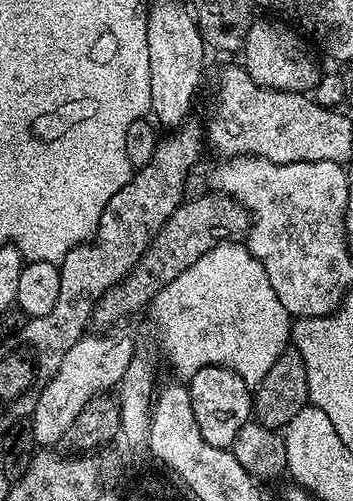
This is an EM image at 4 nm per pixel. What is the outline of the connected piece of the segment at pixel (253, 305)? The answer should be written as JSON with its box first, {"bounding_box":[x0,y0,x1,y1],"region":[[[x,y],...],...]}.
{"bounding_box":[152,242,292,386],"region":[[[242,242],[218,244],[208,254],[204,254],[180,278],[176,278],[167,288],[161,288],[154,295],[152,313],[154,324],[162,335],[162,348],[170,359],[170,364],[182,375],[189,378],[204,366],[220,366],[240,374],[245,384],[257,386],[264,374],[272,370],[272,362],[292,340],[292,317],[284,306],[280,306],[280,298],[276,298],[276,290],[272,290],[272,282],[268,282],[268,274],[264,274],[264,266],[257,260]]]}

